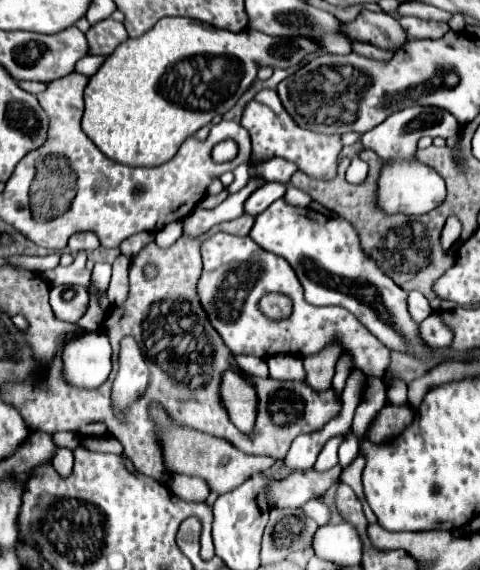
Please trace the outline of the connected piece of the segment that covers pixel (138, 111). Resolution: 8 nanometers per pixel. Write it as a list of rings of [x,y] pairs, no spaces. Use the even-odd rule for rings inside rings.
[[[161,18],[141,38],[127,38],[121,42],[89,78],[84,90],[81,128],[107,158],[119,164],[159,166],[171,160],[179,146],[199,128],[231,110],[253,84],[259,66],[295,66],[313,52],[317,52],[317,46],[307,38],[271,38],[257,30],[233,34],[229,30],[207,28],[191,18]],[[101,106],[107,106],[107,112],[101,112]]]

